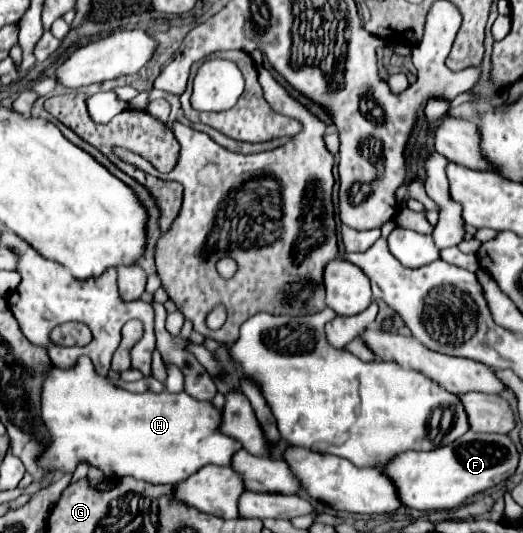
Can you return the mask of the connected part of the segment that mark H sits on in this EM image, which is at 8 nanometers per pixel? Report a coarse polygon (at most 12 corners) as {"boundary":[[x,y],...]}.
{"boundary":[[93,362],[41,386],[39,468],[175,484],[239,442],[185,392],[133,394]]}

